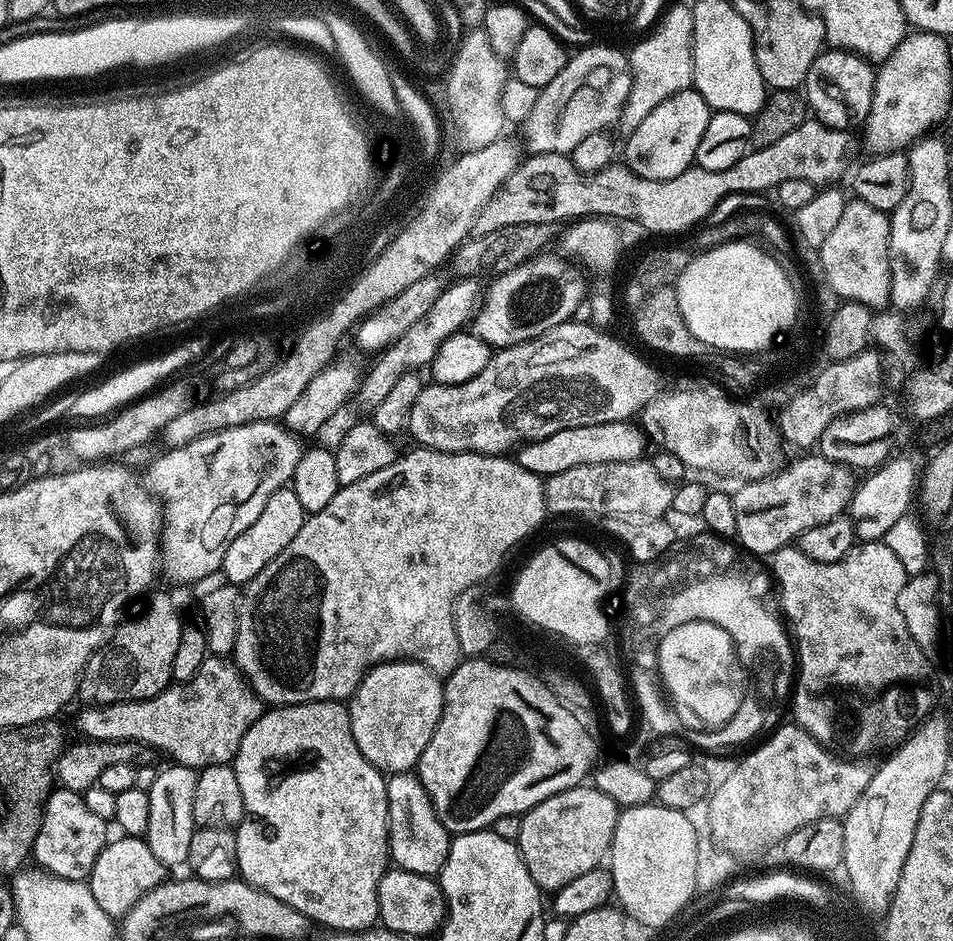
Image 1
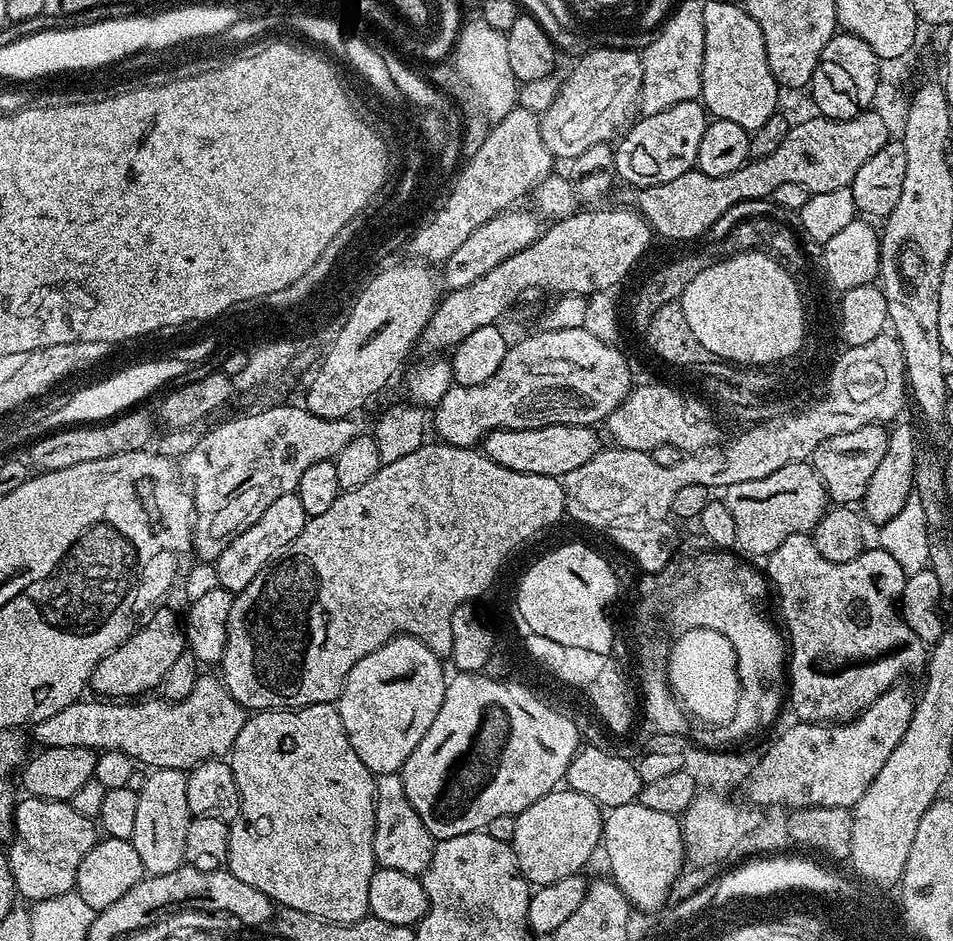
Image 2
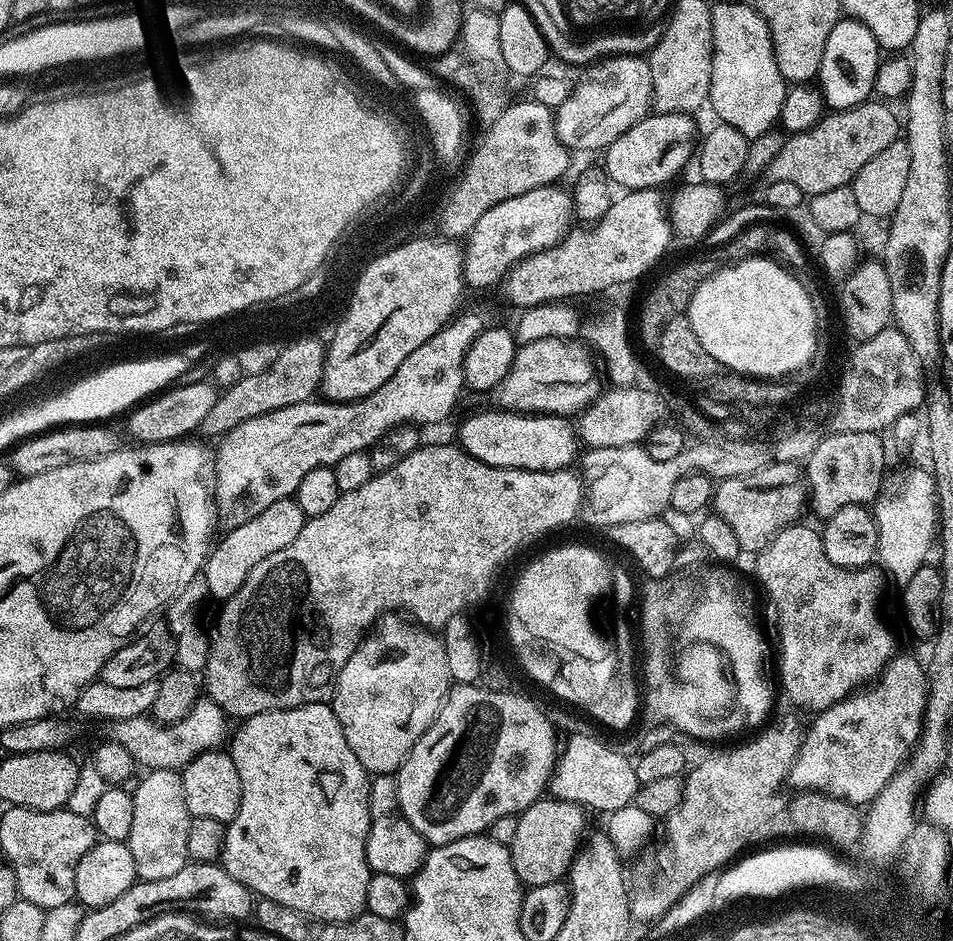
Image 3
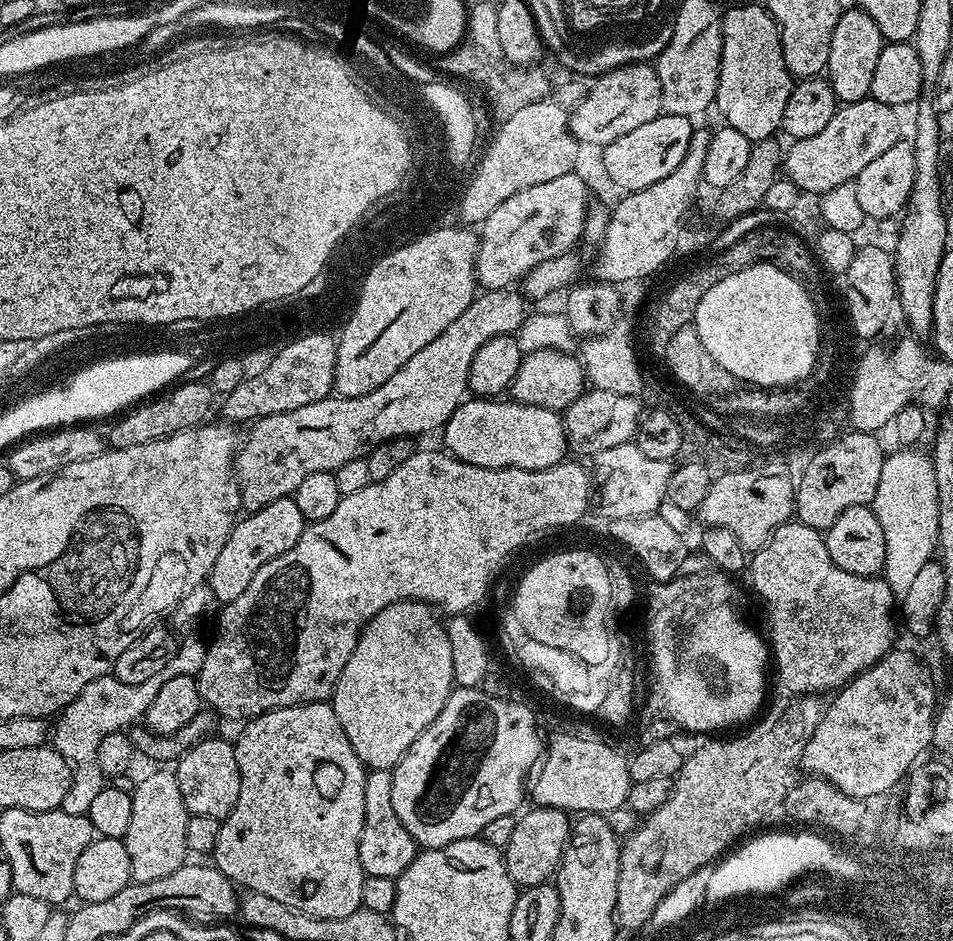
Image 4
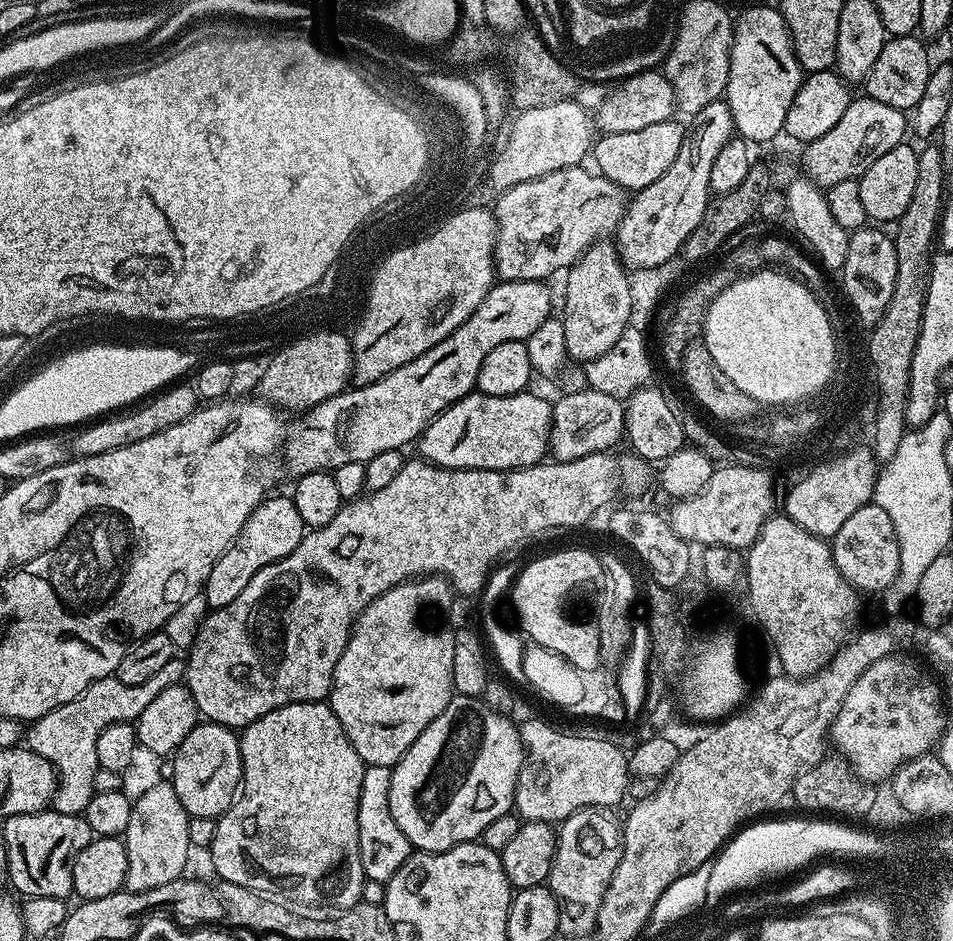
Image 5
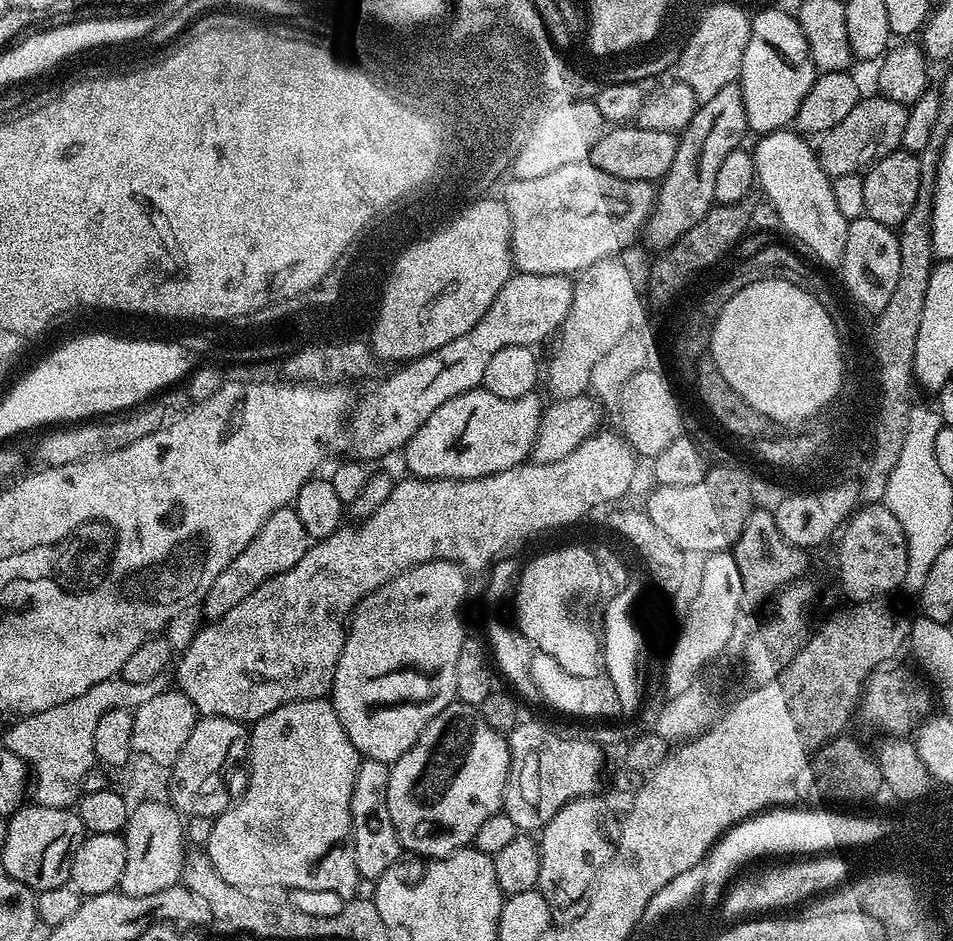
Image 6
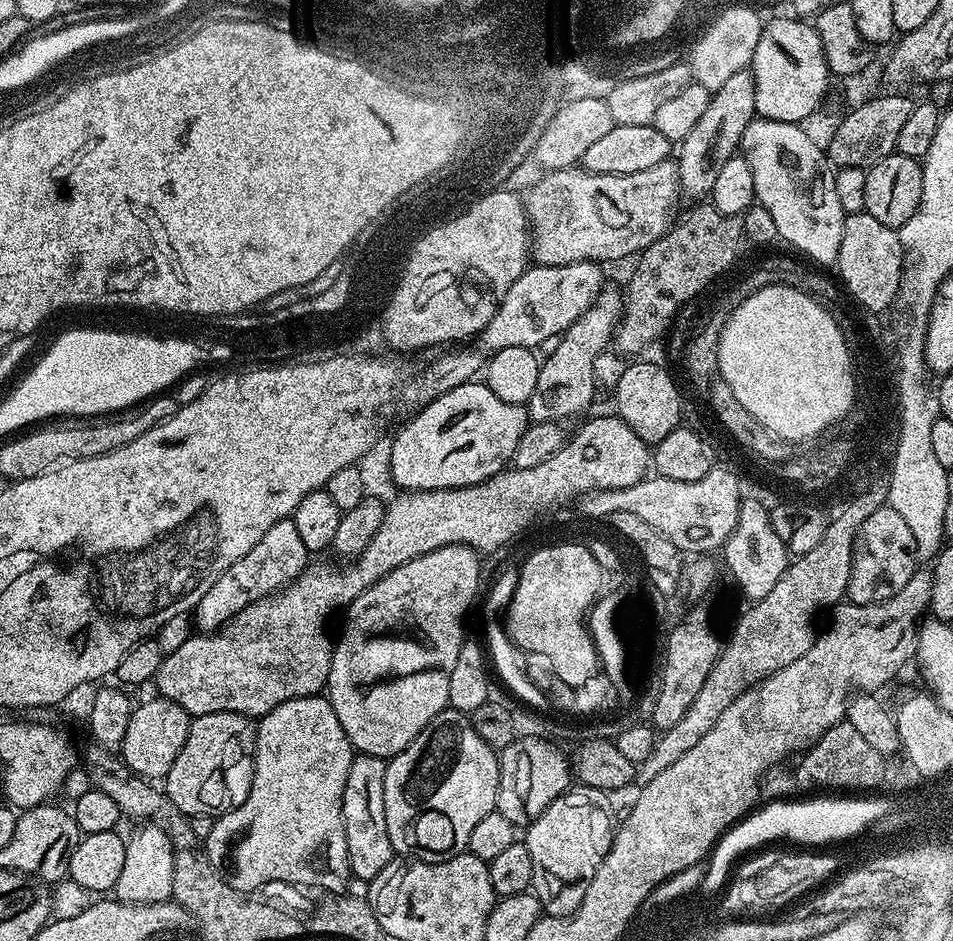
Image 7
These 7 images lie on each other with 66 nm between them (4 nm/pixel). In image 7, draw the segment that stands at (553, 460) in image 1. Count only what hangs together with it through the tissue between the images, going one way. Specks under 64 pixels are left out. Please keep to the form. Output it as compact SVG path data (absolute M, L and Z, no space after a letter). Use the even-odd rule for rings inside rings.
M483 382L454 386L419 411L409 424L401 426L388 452L393 482L397 489L409 492L469 488L497 476L505 471L530 423L525 405L502 402Z

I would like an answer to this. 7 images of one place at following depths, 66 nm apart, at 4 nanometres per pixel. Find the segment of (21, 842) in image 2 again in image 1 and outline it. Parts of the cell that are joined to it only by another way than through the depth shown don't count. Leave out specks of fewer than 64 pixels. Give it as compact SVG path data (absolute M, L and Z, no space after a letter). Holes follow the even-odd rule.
M63 790L49 791L45 800L36 837L32 843L31 859L41 864L43 871L50 877L62 880L87 881L98 854L110 839L109 825L98 814L87 809L83 795Z

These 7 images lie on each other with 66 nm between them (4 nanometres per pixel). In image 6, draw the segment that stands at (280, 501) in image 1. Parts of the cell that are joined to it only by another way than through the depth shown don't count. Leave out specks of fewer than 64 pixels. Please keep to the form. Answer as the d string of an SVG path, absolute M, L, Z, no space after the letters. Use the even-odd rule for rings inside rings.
M295 507L274 510L274 514L270 514L270 518L266 518L266 522L258 530L258 534L254 534L250 546L246 546L246 550L242 550L242 554L238 554L238 558L234 558L234 562L230 562L230 566L226 566L226 570L222 570L218 578L214 578L214 586L210 586L202 601L203 615L209 621L222 618L226 610L234 610L234 606L238 606L242 598L258 590L262 582L290 570L290 566L294 566L294 562L298 562L298 558L306 554L309 546L308 535Z

